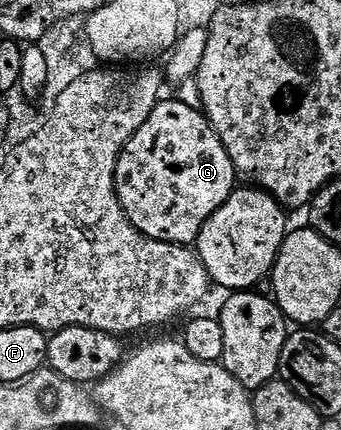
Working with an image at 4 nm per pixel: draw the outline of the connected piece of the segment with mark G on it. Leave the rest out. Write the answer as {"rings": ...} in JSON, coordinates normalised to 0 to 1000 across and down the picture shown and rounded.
{"rings":[[[466,230],[434,284],[399,302],[396,316],[346,360],[337,447],[364,498],[405,540],[469,563],[557,572],[578,560],[587,535],[598,535],[598,516],[669,470],[692,435],[692,402],[680,367],[669,349],[657,349],[657,330],[645,330],[604,263],[534,233],[487,230]]]}

